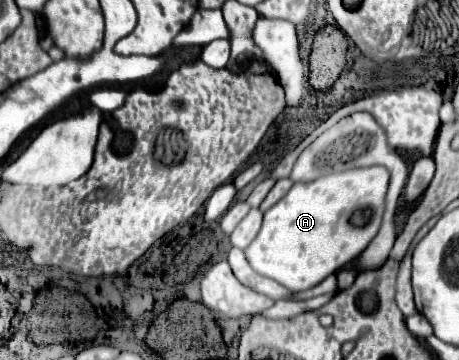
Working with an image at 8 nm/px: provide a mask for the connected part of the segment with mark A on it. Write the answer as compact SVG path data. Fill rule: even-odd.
M383 166L353 168L321 176L309 184L293 184L291 190L265 212L263 228L245 250L249 264L261 276L273 278L291 292L301 292L323 282L331 272L353 262L379 232L389 172ZM357 210L369 210L369 222L357 228L351 218Z

